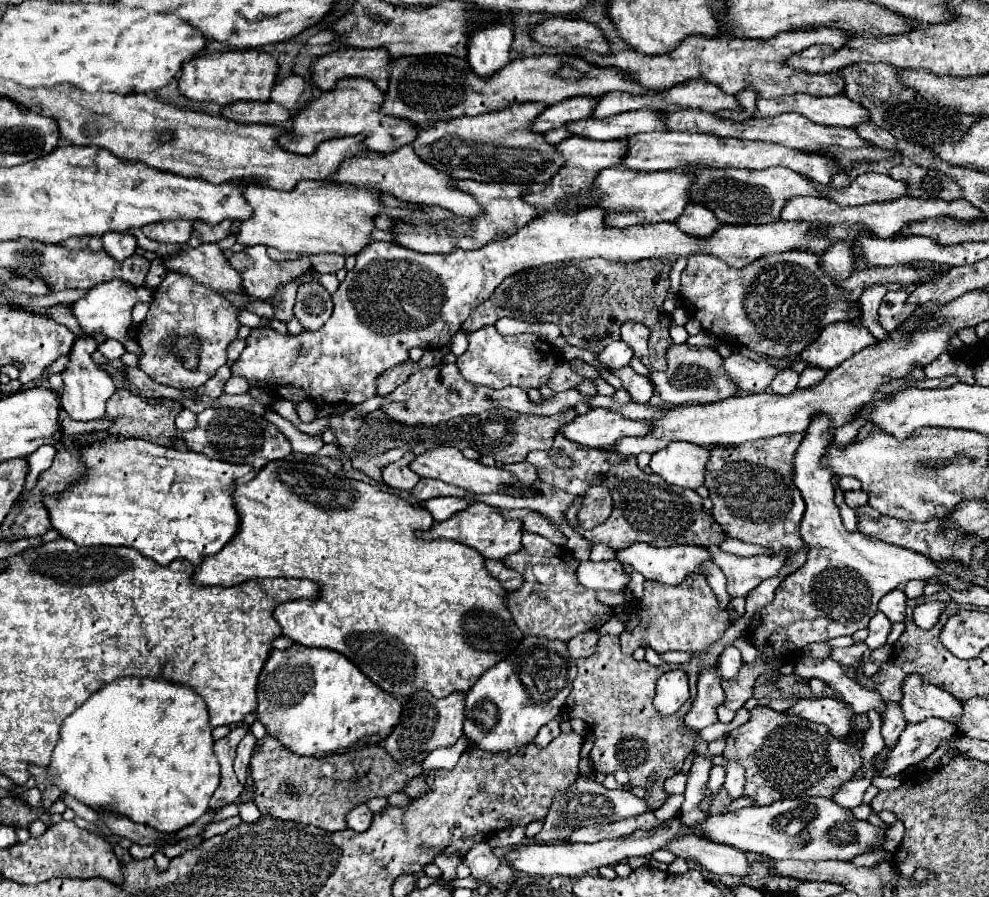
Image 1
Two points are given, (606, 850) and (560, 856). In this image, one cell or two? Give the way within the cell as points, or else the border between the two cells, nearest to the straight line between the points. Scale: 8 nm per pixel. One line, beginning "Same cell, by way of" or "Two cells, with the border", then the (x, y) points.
Same cell, by way of (583, 855)

